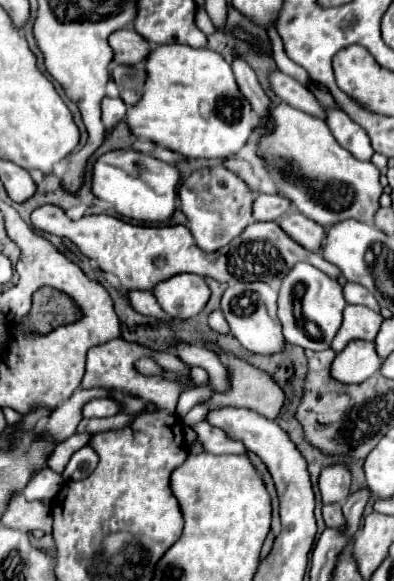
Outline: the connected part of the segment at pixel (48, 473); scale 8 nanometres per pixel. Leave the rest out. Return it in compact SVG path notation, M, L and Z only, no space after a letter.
M41 468L41 472L35 472L31 482L33 484L27 484L23 490L27 500L53 500L63 486L61 474L53 472L51 468Z

